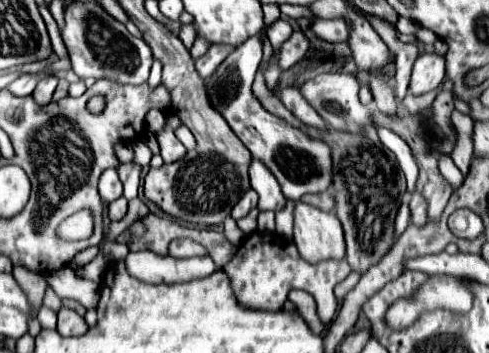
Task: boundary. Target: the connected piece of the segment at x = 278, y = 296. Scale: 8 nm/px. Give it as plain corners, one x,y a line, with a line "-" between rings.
254,231
252,235
248,235
248,239
244,239
240,243
234,257
224,265
224,271
228,273
234,295
238,297
238,301
242,305
278,311
278,309
282,309
282,305
292,289
304,289
316,299
320,321
324,325
330,325
338,311
338,299
334,295
334,287
336,287
336,283
346,279
346,275
352,269
346,259
340,259
340,261
328,259
328,261
320,261
318,265
306,263
298,255
294,243
288,243
286,239
278,237
276,233

